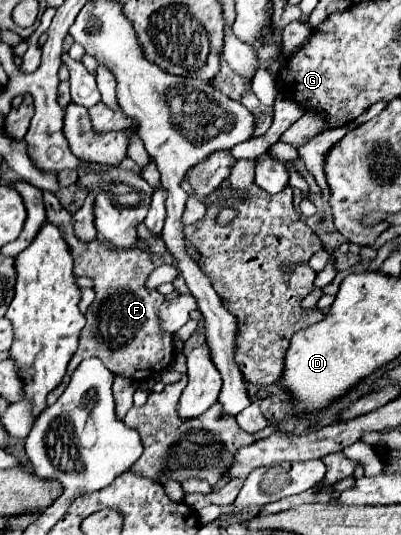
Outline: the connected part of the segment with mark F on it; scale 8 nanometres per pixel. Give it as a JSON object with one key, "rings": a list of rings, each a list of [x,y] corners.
{"rings":[[[49,191],[43,193],[43,199],[47,209],[47,221],[61,231],[61,237],[65,237],[65,243],[69,245],[69,251],[73,255],[73,273],[83,275],[83,271],[87,271],[87,275],[93,279],[93,291],[95,291],[95,301],[89,305],[85,313],[85,329],[81,329],[79,349],[69,361],[67,375],[61,381],[61,385],[47,395],[47,405],[53,405],[61,397],[61,393],[69,383],[71,373],[79,367],[83,359],[89,357],[101,359],[105,367],[113,371],[113,375],[129,377],[135,381],[147,381],[165,367],[171,367],[175,355],[171,345],[171,335],[163,335],[159,331],[159,319],[157,319],[157,309],[163,303],[163,295],[145,289],[145,279],[153,271],[151,257],[137,245],[133,249],[111,249],[103,241],[91,241],[83,245],[73,235],[71,213],[65,211],[57,201],[57,197],[51,195]]]}

